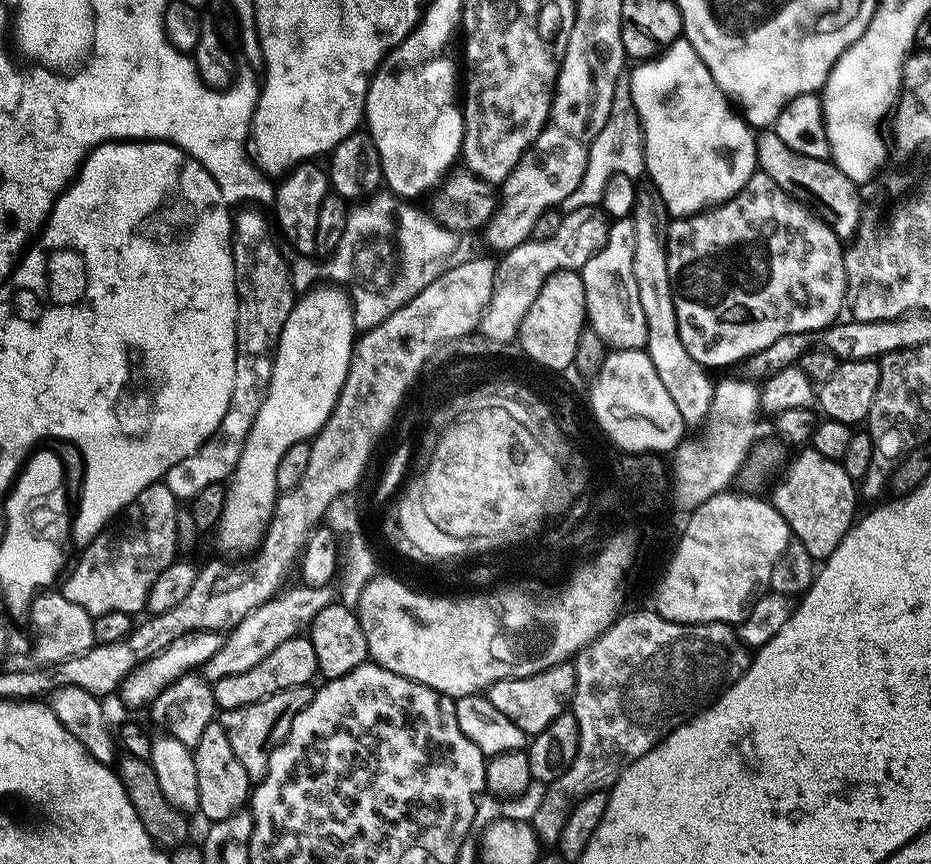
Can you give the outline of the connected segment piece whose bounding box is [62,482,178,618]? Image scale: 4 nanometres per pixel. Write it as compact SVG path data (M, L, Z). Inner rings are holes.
M157 482L146 486L146 490L142 490L142 494L134 498L134 502L126 505L120 515L108 527L100 531L79 553L80 561L73 566L72 573L68 577L67 575L63 577L65 580L62 594L70 598L74 606L82 606L82 610L86 610L93 618L111 612L137 614L136 612L141 611L143 613L148 602L150 586L154 586L154 578L158 578L158 574L162 574L162 570L166 570L166 566L170 566L178 556L176 546L177 507L176 496L168 489L167 483Z

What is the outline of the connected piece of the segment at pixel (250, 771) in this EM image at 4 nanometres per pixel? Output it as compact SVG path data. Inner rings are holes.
M312 684L294 686L290 690L278 690L278 694L270 694L270 698L262 702L241 708L226 708L219 713L218 719L226 730L226 738L230 738L230 746L242 770L246 770L249 781L259 782L266 778L270 754L274 754L276 747L288 737L294 718L312 701L313 691Z

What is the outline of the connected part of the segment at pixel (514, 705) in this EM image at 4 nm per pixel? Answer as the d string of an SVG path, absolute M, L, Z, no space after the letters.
M565 662L550 666L538 674L494 682L486 690L486 695L495 708L502 710L502 714L506 714L506 718L510 718L510 722L518 726L518 730L522 730L531 738L546 730L546 726L554 722L554 718L569 711L575 686L575 666L572 662Z

